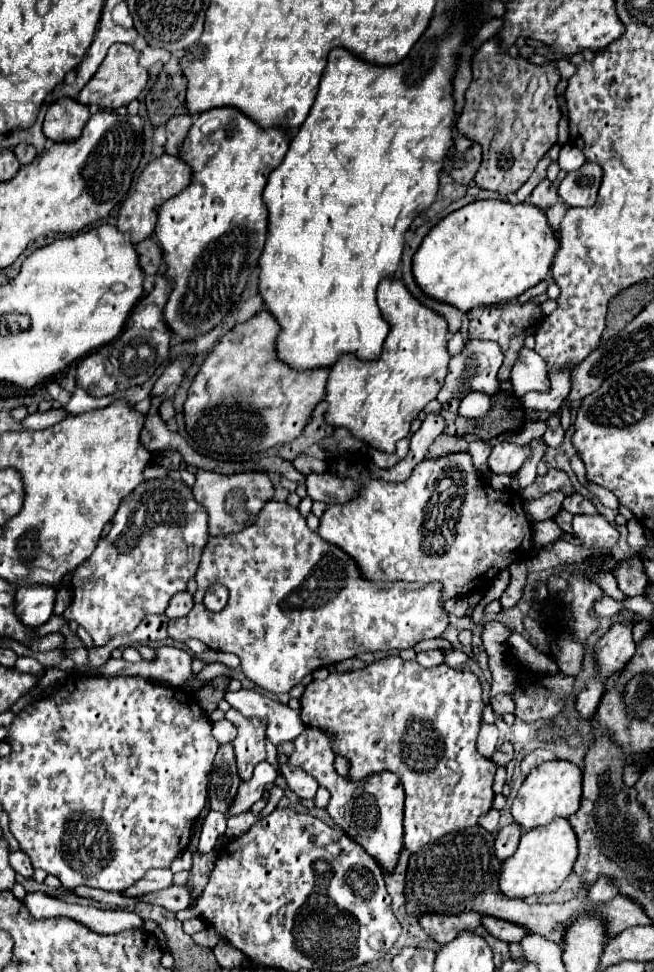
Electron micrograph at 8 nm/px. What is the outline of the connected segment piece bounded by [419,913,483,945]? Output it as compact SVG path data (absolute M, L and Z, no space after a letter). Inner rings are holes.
M481 913L465 915L423 915L419 925L427 935L431 935L439 945L449 943L461 929L477 929L481 925Z

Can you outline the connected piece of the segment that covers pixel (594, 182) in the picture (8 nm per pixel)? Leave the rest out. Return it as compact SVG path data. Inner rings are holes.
M587 161L577 171L567 173L567 177L559 185L561 199L571 207L591 207L597 199L597 191L601 187L603 169L599 163Z

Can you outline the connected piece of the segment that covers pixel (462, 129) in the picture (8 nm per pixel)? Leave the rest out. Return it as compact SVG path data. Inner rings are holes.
M497 37L485 41L471 59L473 81L465 93L465 107L457 129L461 135L477 139L483 147L483 163L475 175L477 185L507 195L529 179L537 163L557 143L561 111L555 101L555 87L559 73L551 63L533 67L523 57L511 57L505 51L493 53L493 49L499 49ZM531 67L537 73L531 73Z

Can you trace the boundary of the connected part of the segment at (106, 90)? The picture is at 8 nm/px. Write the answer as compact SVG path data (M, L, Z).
M117 43L109 49L105 63L101 63L93 79L81 89L77 101L87 103L87 105L119 109L123 105L129 105L133 99L137 99L139 93L147 87L147 83L149 83L149 71L139 65L139 51L133 45Z

